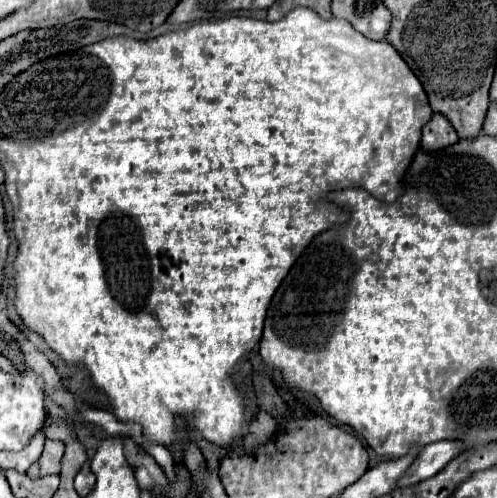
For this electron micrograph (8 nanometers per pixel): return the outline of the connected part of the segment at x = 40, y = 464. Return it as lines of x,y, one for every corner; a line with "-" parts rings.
47,440
41,458
27,470
27,476
29,478
41,478
45,474
59,474
59,462
61,462
63,450
65,450
63,442

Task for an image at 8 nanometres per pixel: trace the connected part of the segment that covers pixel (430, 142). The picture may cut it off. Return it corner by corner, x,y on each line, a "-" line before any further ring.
433,114
431,120
423,126
421,146
425,150
439,150
439,148
455,144
457,140
459,140
457,132
451,128
449,120
445,120
445,116
441,114

